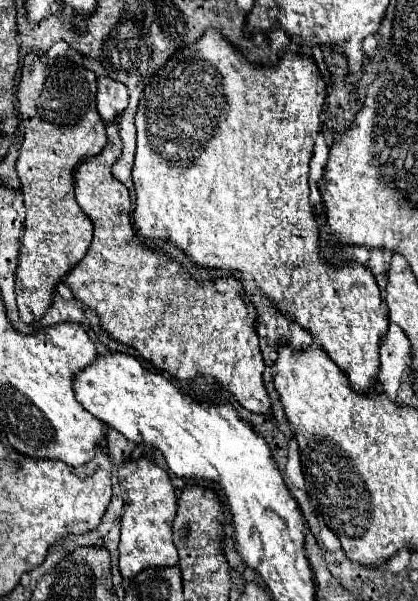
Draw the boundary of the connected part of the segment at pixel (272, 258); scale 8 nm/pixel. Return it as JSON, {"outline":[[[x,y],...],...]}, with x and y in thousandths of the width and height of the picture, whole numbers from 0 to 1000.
{"outline":[[[495,48],[462,78],[438,78],[395,105],[390,115],[366,128],[361,138],[342,148],[342,161],[333,165],[328,188],[323,188],[323,211],[328,211],[328,248],[323,248],[323,271],[318,271],[318,308],[328,324],[328,341],[318,351],[323,374],[333,381],[333,391],[347,401],[409,401],[423,404],[433,418],[443,418],[476,444],[505,444],[505,448],[548,448],[548,451],[581,451],[600,454],[615,478],[663,504],[667,517],[682,521],[691,531],[711,534],[720,544],[739,547],[749,564],[768,571],[768,577],[782,584],[782,591],[811,607],[821,621],[830,621],[840,644],[849,651],[883,651],[902,637],[902,617],[907,617],[907,567],[911,557],[926,551],[931,531],[926,521],[911,511],[911,484],[897,471],[892,454],[864,441],[864,438],[811,438],[792,441],[782,431],[768,428],[763,418],[763,378],[739,338],[739,268],[749,258],[749,241],[763,221],[763,188],[778,171],[778,155],[787,141],[797,138],[792,121],[773,125],[758,105],[715,88],[687,85],[663,111],[648,108],[610,108],[581,95],[581,88],[548,72],[538,58],[524,58],[514,48]]]}

